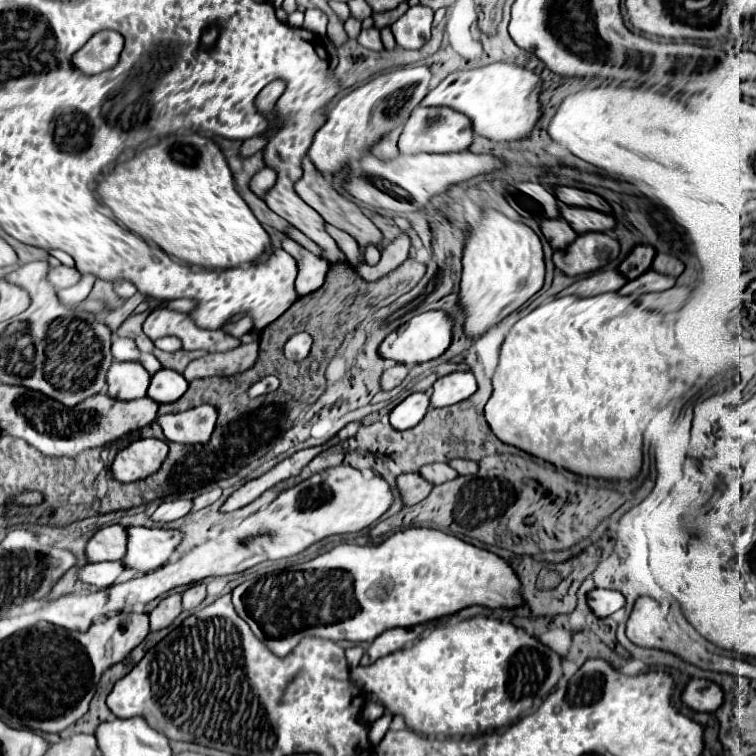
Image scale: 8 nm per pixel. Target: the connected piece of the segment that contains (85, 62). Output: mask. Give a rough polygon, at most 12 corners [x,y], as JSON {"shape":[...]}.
{"shape":[[115,31],[95,33],[75,55],[85,75],[111,69],[123,49]]}

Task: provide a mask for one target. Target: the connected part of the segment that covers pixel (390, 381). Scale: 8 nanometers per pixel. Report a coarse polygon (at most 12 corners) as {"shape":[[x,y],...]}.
{"shape":[[389,363],[381,389],[397,387],[407,377],[407,365]]}

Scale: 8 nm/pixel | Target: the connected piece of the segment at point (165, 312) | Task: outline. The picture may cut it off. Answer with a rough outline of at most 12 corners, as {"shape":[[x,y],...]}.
{"shape":[[153,309],[151,341],[175,335],[183,349],[229,351],[239,339],[199,329],[189,315]]}

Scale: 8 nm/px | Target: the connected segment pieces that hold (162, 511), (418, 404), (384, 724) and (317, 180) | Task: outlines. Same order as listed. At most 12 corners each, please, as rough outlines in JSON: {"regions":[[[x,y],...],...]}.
{"regions":[[[191,501],[161,503],[151,519],[171,523],[191,509]],[[411,393],[391,411],[395,429],[411,429],[425,417],[429,393]],[[391,719],[371,723],[369,741],[379,745],[385,737]],[[307,157],[297,195],[361,249],[381,231]]]}

